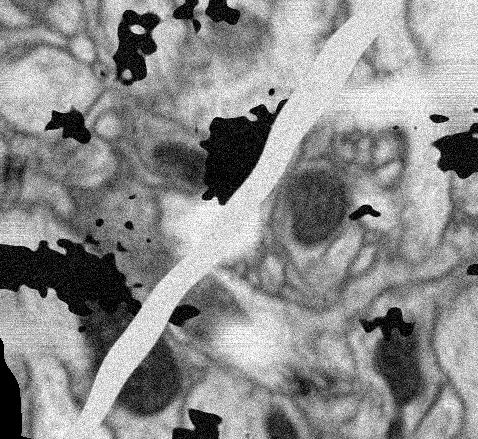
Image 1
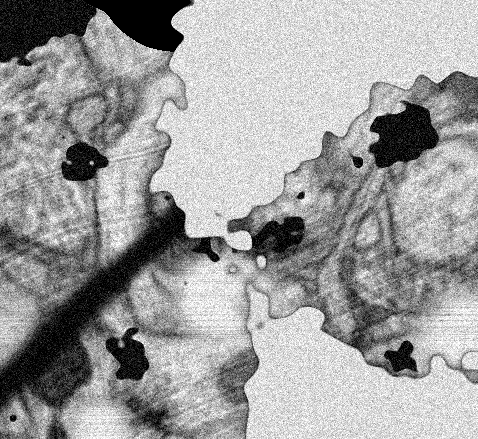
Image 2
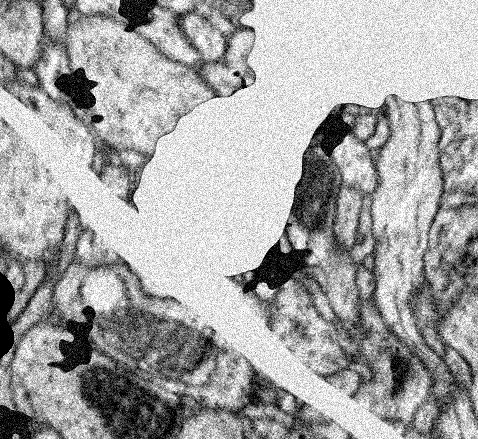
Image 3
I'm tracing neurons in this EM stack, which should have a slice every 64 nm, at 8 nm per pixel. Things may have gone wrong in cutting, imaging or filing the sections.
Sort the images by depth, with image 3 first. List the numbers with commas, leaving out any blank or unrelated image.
3, 1, 2

